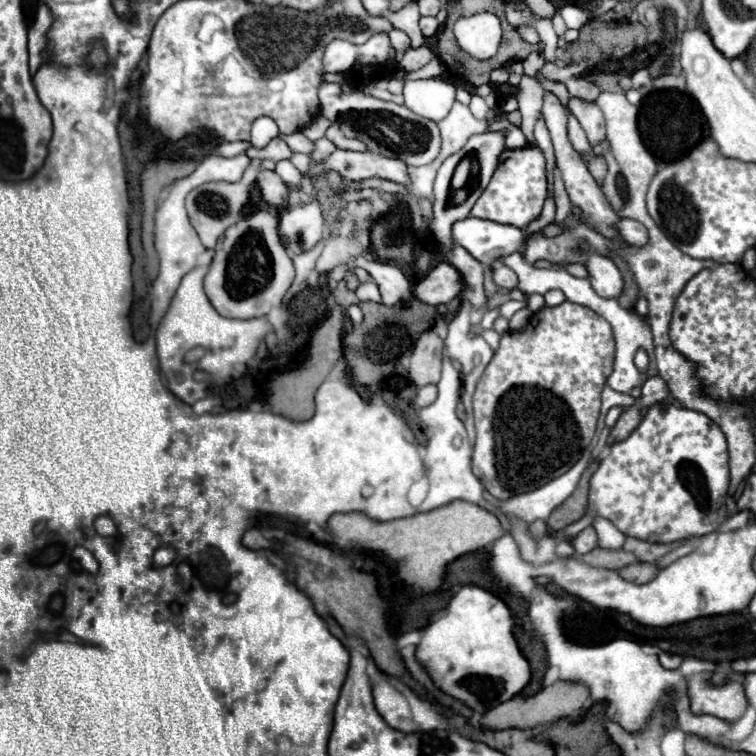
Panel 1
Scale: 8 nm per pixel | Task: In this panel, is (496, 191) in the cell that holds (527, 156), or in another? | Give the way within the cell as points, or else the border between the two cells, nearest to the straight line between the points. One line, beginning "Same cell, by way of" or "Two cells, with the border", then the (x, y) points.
Same cell, by way of (511, 193)

